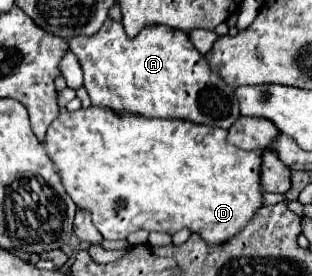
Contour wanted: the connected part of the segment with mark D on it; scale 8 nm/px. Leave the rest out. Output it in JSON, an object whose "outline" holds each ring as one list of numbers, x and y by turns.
{"outline":[[104,107,60,113,48,127,44,149,56,165,62,185,72,201,92,213,100,235,110,241,126,239,132,231,160,231,174,235,188,227,208,245,224,245,234,239,262,207,260,187,262,155,244,151,226,141,224,129,210,129,178,119,146,119,140,115,116,115]]}

